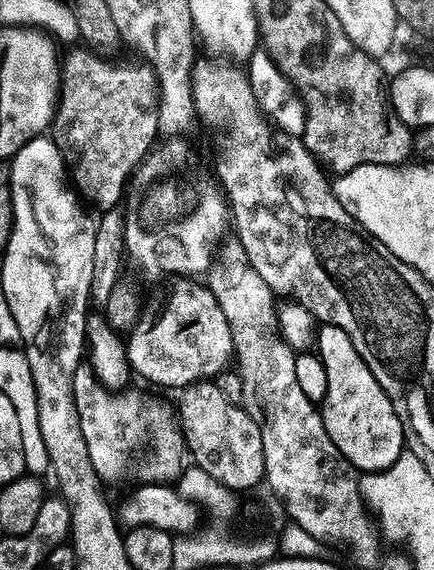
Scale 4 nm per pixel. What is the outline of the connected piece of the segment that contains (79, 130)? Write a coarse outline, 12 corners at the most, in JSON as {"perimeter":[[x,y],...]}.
{"perimeter":[[70,47],[51,139],[76,191],[118,207],[158,139],[148,62]]}

